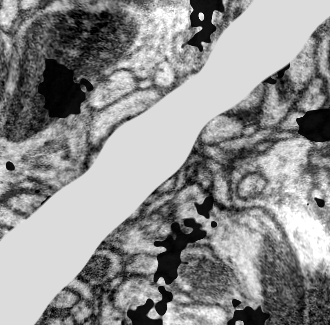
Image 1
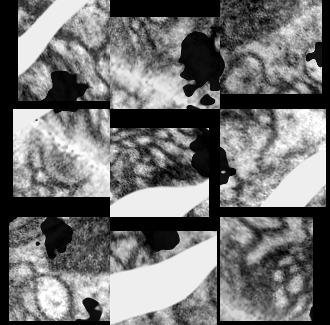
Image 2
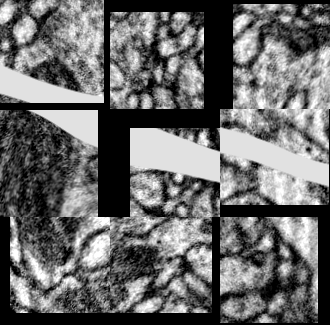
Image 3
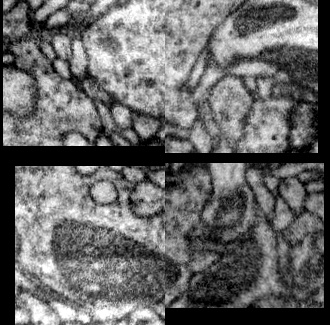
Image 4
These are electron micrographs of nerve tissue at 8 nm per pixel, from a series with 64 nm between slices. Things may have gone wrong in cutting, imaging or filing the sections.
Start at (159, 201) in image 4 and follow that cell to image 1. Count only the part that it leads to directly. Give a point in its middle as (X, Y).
(115, 86)

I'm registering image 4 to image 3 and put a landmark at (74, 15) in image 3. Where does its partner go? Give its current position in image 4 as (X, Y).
(26, 179)

